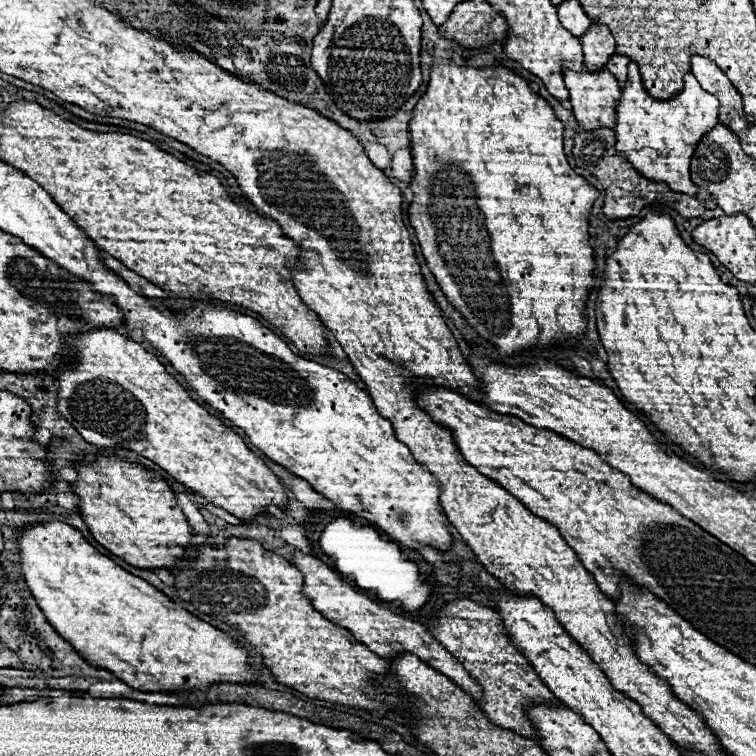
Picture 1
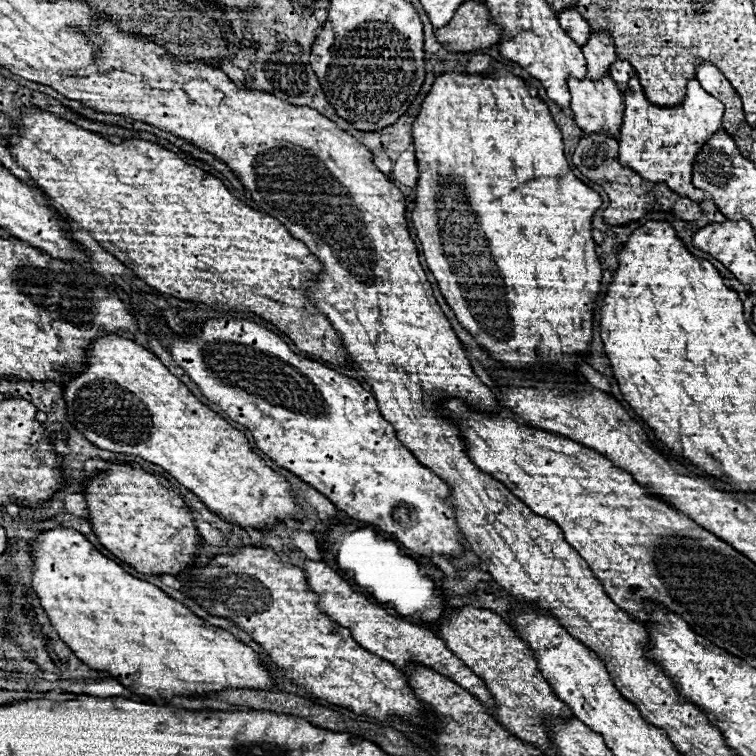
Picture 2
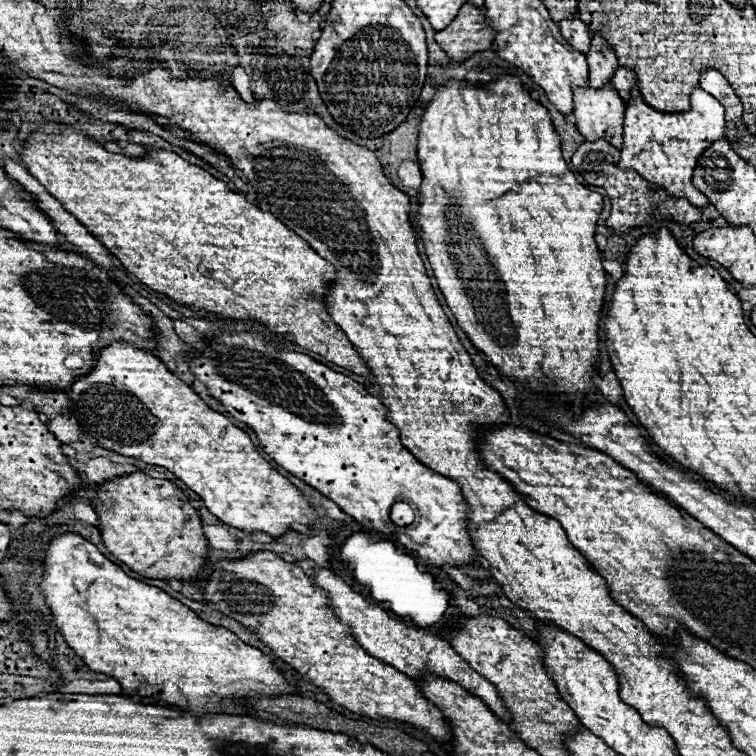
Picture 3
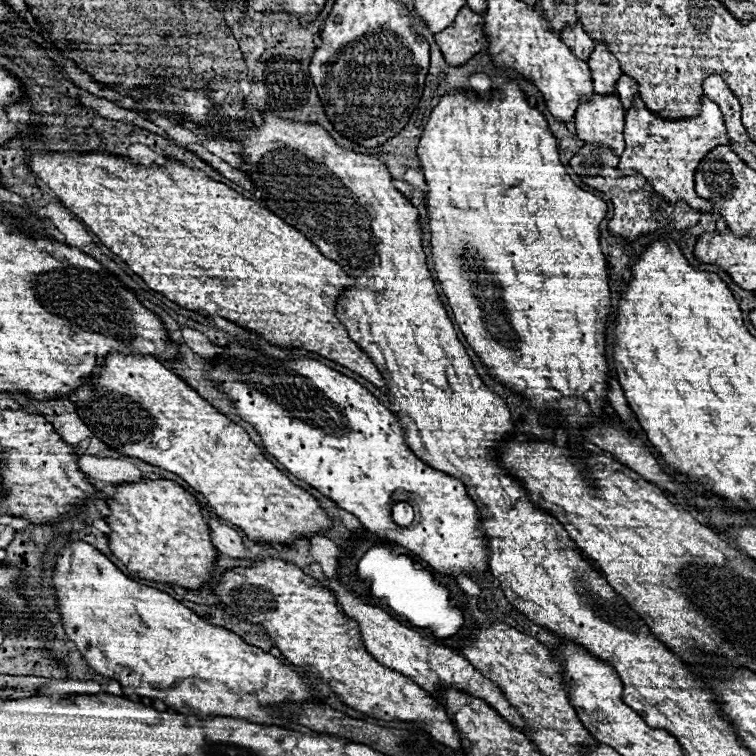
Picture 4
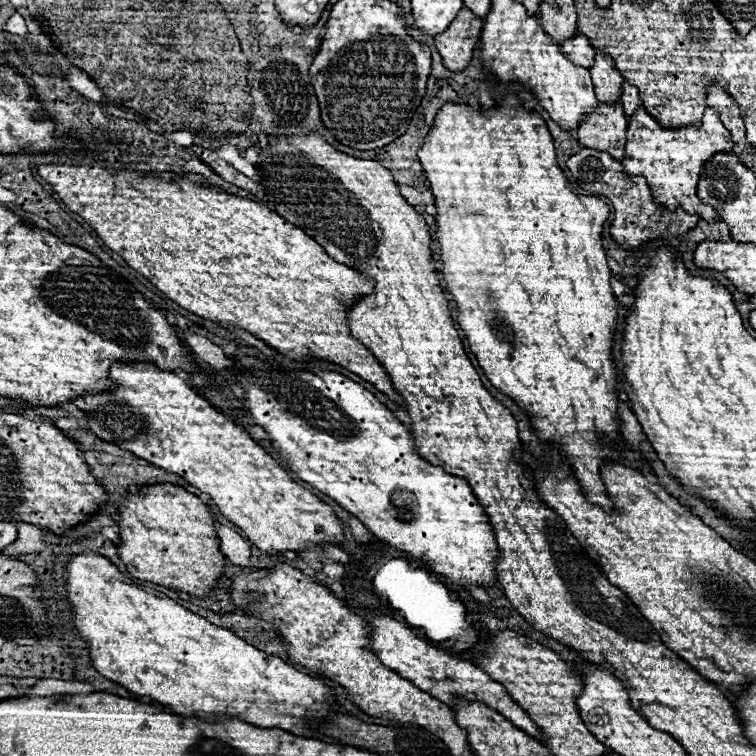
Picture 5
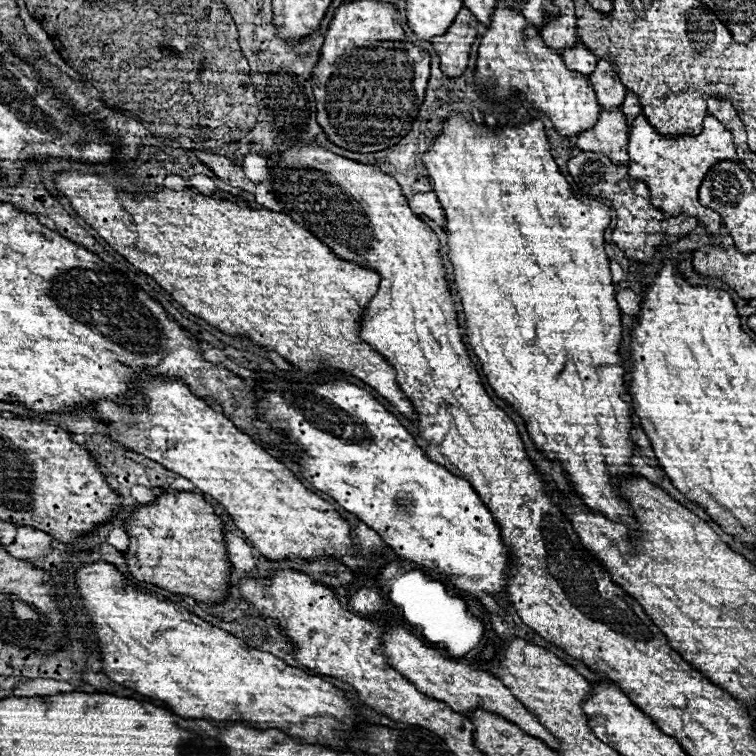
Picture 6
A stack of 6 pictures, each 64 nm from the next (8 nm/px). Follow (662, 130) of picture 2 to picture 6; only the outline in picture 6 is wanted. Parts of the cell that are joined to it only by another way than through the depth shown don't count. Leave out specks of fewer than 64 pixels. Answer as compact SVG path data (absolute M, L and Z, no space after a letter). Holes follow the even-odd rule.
M640 114L630 128L628 136L628 174L634 180L644 180L648 184L652 204L660 208L666 216L680 216L688 214L698 218L702 224L706 224L710 234L720 232L720 216L712 212L712 208L706 208L698 202L698 186L702 184L706 172L710 170L712 164L720 160L734 160L736 158L736 146L732 142L732 134L712 116L706 114L704 118L704 128L698 136L662 136L654 130L654 126L648 122L644 114Z

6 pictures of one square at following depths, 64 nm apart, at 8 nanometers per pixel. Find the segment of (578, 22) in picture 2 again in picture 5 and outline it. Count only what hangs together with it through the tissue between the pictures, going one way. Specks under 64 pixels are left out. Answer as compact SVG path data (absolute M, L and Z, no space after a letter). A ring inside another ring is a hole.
M576 32L572 38L564 40L562 52L564 52L574 64L578 64L578 66L582 66L582 68L590 68L590 66L594 64L594 56L596 56L596 48L590 46L590 40L588 40L584 34L580 34L580 32Z

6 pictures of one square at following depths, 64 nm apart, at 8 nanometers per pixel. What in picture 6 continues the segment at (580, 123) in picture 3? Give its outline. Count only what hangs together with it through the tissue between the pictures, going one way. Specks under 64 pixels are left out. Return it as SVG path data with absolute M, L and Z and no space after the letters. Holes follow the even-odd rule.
M600 110L594 128L578 134L578 148L606 154L614 164L628 164L628 122L620 110Z

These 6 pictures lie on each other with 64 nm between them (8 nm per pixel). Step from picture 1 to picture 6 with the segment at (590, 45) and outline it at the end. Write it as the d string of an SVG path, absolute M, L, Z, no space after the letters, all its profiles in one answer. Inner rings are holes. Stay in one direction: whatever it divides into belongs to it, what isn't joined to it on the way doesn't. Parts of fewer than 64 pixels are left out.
M600 58L596 64L596 70L590 74L590 82L596 90L596 98L602 108L606 108L606 110L620 108L620 104L624 102L626 86L622 86L622 82L610 62Z

